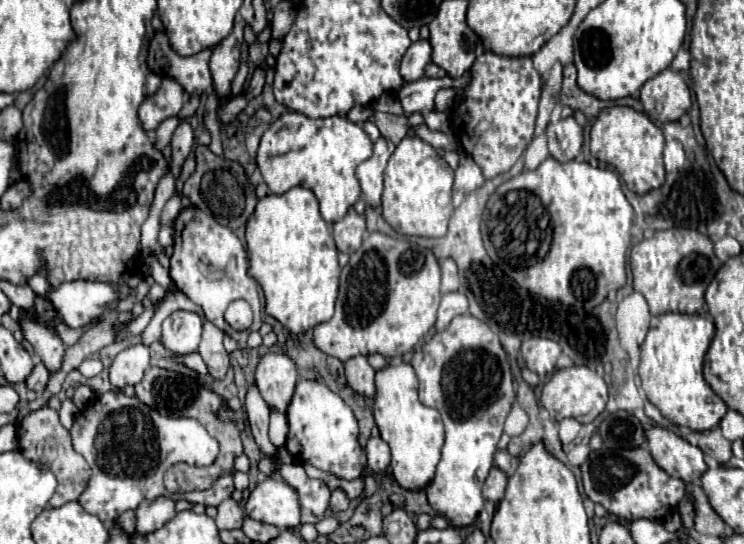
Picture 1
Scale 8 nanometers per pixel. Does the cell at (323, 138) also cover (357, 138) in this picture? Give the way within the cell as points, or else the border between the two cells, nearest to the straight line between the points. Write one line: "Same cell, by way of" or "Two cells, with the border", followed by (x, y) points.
Same cell, by way of (340, 139)

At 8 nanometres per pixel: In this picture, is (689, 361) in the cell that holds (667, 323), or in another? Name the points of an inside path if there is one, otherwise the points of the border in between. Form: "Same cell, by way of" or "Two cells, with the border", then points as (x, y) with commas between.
Same cell, by way of (678, 344)

